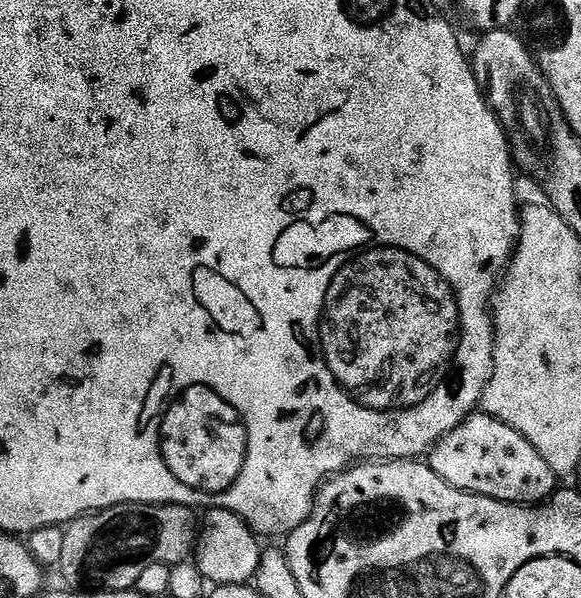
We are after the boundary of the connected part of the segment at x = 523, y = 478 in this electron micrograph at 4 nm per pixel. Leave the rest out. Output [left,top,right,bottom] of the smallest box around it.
[428,412,556,504]

